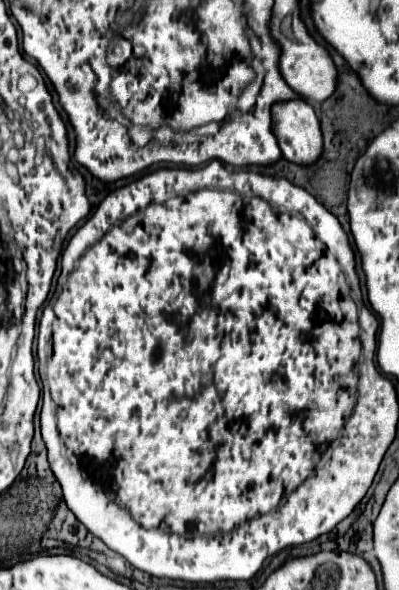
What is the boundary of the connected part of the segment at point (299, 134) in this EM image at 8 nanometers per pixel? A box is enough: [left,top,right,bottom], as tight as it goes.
[272,100,322,164]

